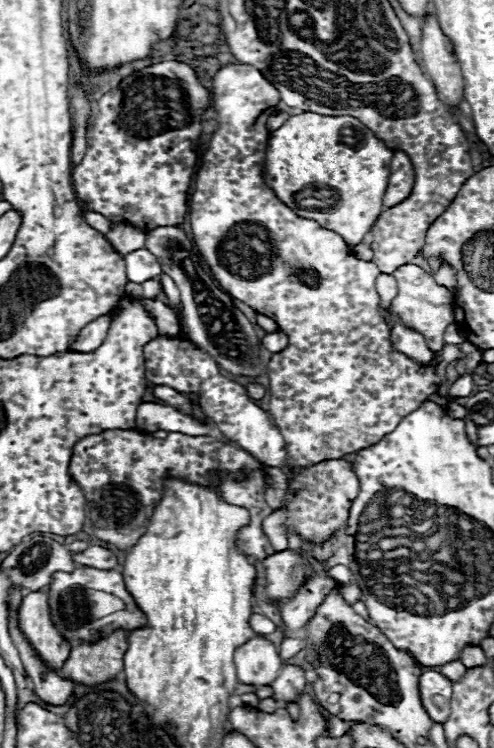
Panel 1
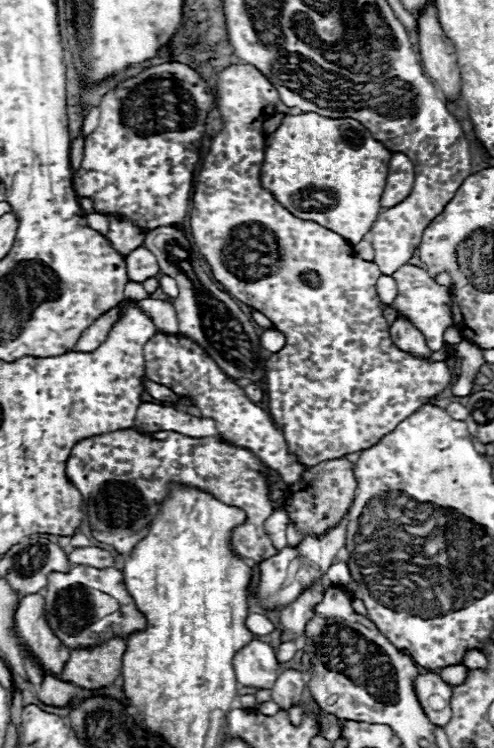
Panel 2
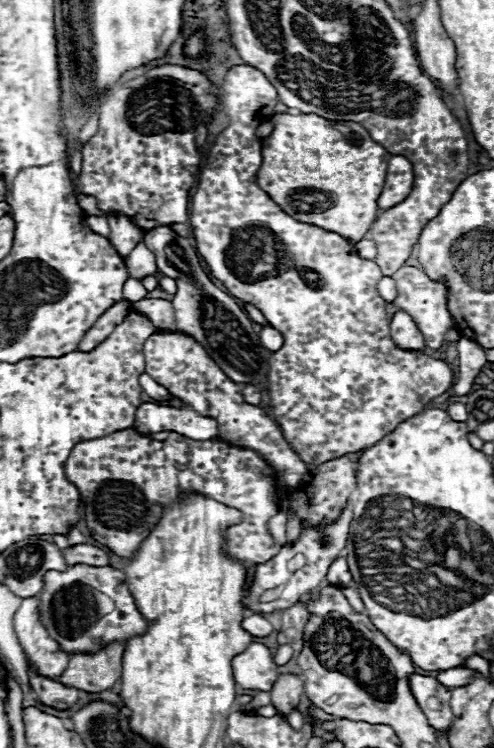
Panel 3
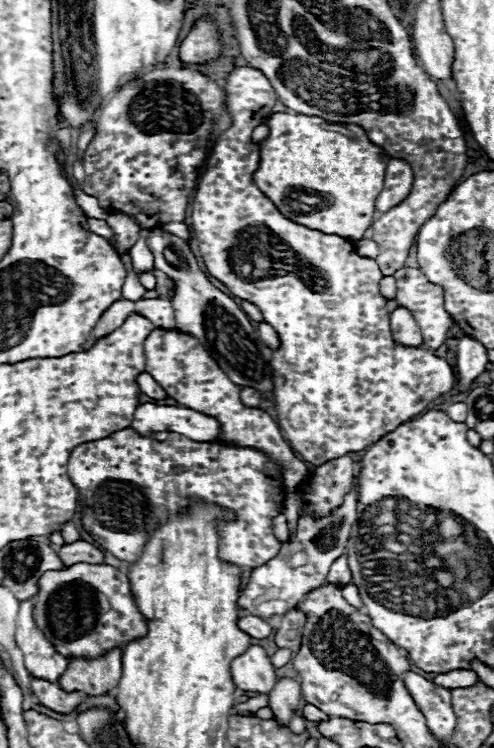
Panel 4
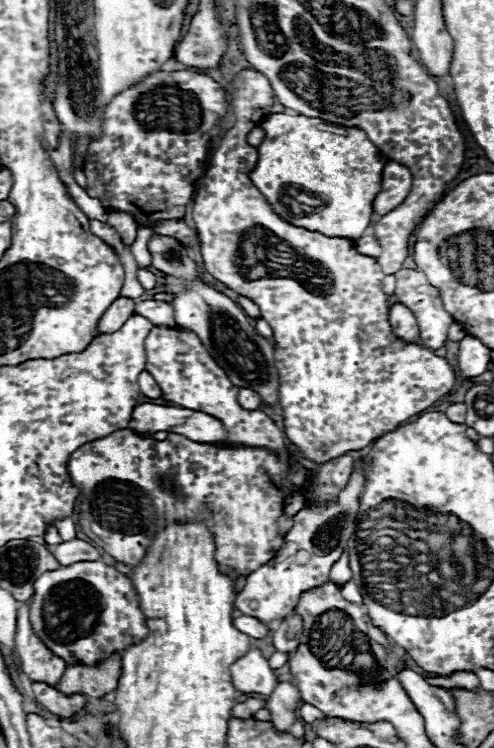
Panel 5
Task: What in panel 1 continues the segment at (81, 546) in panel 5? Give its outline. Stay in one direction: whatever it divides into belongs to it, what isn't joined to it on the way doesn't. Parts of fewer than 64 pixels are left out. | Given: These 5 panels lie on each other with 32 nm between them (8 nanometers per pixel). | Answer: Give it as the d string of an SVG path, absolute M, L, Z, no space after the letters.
M90 546L84 552L74 552L72 560L76 560L76 564L84 564L84 566L92 566L92 568L100 568L100 570L110 570L116 568L116 556L102 548L102 546Z

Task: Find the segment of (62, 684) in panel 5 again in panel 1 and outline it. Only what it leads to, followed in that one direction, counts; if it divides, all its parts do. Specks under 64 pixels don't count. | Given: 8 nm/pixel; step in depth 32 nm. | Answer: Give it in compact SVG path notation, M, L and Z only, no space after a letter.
M122 630L94 644L76 644L64 662L60 676L84 686L104 684L122 672L126 650L128 640Z

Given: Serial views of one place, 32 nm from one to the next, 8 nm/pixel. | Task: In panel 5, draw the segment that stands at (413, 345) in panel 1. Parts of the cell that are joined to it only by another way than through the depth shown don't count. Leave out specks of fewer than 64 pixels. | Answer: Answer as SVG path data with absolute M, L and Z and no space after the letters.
M396 302L392 308L390 308L390 326L392 326L392 332L400 338L404 338L406 342L414 342L418 344L418 326L416 326L416 318L414 314L400 302Z

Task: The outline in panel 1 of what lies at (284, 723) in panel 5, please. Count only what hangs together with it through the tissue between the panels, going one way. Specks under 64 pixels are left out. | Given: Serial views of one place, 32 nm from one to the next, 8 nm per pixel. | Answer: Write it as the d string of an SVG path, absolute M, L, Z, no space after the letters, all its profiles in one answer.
M284 666L280 676L272 684L272 690L274 690L272 698L276 702L284 702L284 704L298 702L296 698L304 692L304 688L306 688L304 670L298 666Z

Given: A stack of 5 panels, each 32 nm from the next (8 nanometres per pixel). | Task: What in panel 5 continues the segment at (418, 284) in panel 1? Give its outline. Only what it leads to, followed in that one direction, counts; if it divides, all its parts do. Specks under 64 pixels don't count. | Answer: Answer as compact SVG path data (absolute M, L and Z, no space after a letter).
M418 270L396 272L396 300L412 310L420 328L420 344L438 350L446 342L446 332L454 322L444 310L440 292L428 284L426 276Z

